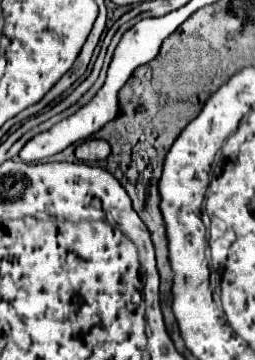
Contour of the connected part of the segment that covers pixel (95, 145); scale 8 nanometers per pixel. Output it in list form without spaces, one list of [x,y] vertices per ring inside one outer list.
[[[89,138],[75,148],[75,156],[81,162],[99,162],[109,156],[109,142],[103,138]]]

